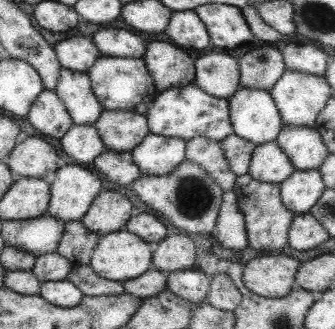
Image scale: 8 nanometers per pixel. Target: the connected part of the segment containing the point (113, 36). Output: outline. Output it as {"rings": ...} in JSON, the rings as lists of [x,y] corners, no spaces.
{"rings":[[[99,30],[92,41],[101,56],[142,58],[146,49],[145,42],[127,30]]]}

